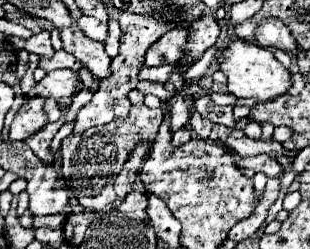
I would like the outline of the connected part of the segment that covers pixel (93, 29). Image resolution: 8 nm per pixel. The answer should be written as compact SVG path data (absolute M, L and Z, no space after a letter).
M80 18L78 26L88 38L94 38L98 42L104 42L108 35L108 22L100 22L96 18Z

